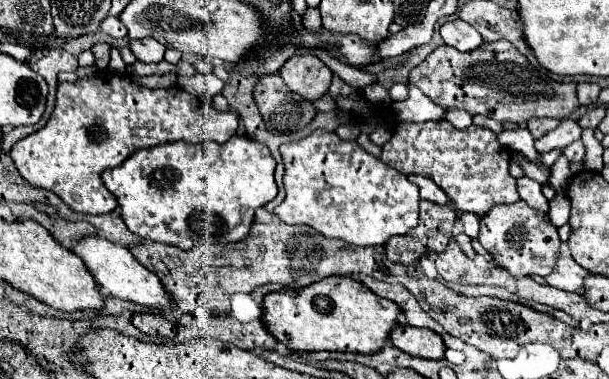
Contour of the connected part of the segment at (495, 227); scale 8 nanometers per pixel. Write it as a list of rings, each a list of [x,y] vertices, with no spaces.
[[[521,199],[511,205],[491,207],[491,211],[481,217],[481,231],[477,239],[495,263],[515,277],[547,277],[557,263],[561,247],[557,227],[549,221],[547,213],[535,211]]]

